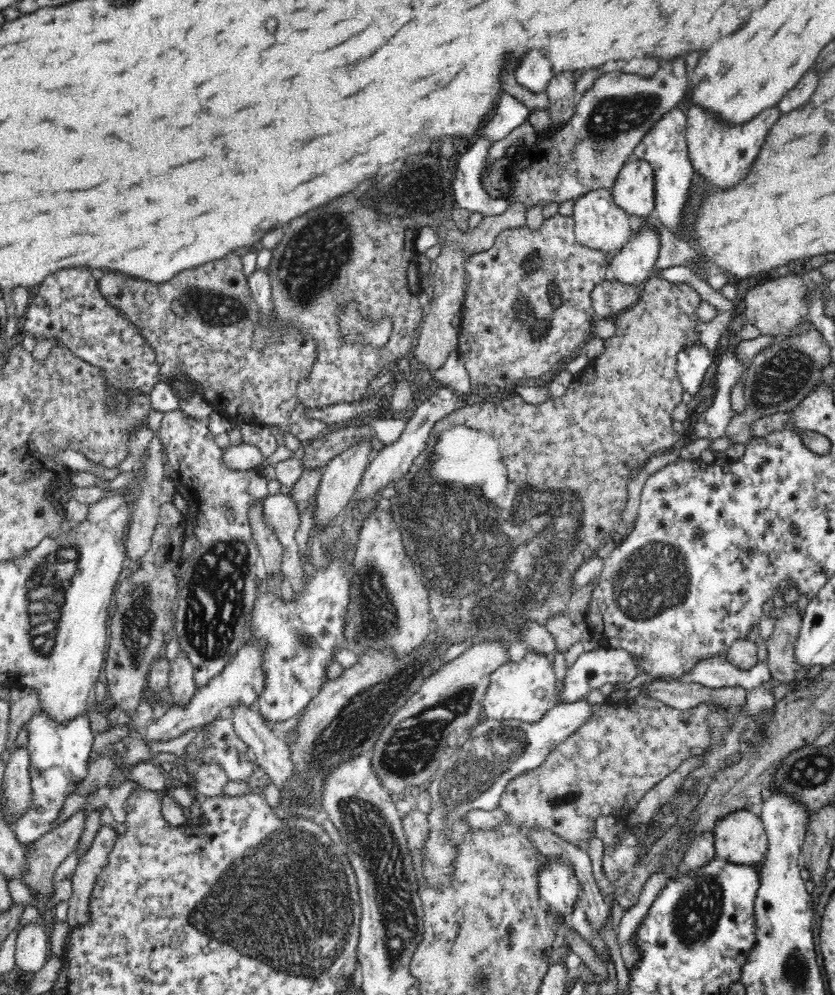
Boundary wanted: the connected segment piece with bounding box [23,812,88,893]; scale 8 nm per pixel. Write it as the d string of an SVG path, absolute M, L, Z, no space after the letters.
M82 812L68 816L62 824L52 828L40 838L36 856L30 862L30 875L23 878L34 890L41 890L42 893L54 886L52 881L53 873L59 864L64 861L74 850L85 829L81 822L88 816Z

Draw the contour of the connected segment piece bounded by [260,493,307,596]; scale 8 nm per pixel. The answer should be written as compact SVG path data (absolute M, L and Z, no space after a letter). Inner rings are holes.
M286 494L269 495L260 508L260 521L268 531L274 533L283 546L283 563L281 573L287 577L296 596L300 596L306 588L305 574L298 567L299 544L296 543L295 532L301 518L298 509L294 507L292 498Z

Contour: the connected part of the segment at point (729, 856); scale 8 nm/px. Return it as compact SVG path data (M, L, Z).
M748 808L728 813L717 822L716 859L760 868L768 852L762 819Z

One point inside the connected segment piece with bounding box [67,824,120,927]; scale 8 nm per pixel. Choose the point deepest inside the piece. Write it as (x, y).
(93, 862)

